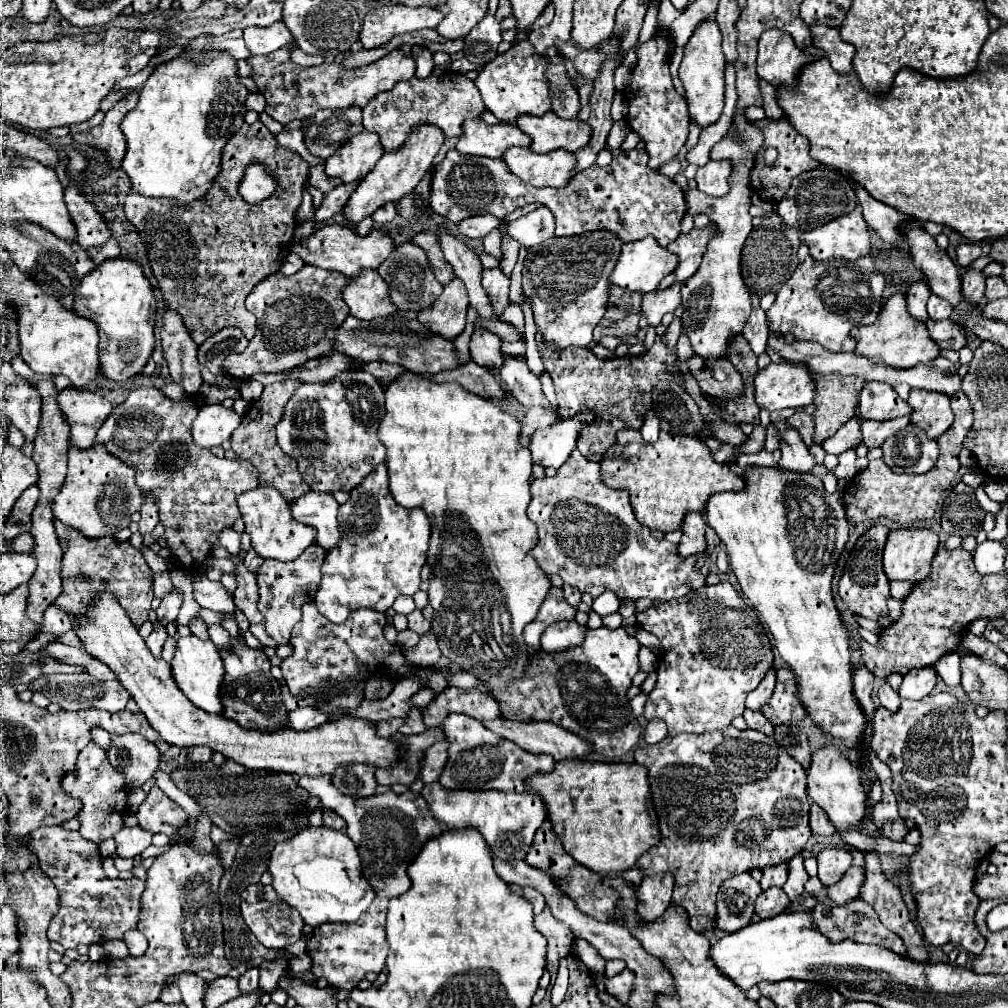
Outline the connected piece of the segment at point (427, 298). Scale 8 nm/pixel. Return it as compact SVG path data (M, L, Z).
M411 242L399 244L399 246L387 256L387 260L383 262L383 266L377 268L377 272L379 272L379 276L381 276L381 278L387 282L387 286L389 286L389 298L391 298L393 306L395 306L397 310L401 310L401 312L409 312L409 310L419 312L419 310L431 308L433 302L435 302L435 298L439 298L439 294L443 292L441 282L437 282L435 274L431 272L427 254L425 254L419 246L415 246L415 244L411 244Z

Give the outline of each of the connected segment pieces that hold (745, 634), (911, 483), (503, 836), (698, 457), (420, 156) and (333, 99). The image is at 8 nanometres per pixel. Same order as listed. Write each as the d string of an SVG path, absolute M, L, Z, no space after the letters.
M729 582L701 586L699 590L683 598L675 598L675 602L661 602L657 606L649 606L647 610L637 614L637 624L661 640L661 656L657 662L657 686L649 694L643 716L647 720L665 720L669 734L703 734L707 730L721 730L729 726L735 716L743 714L747 694L759 686L767 670L773 666L769 638L755 610Z
M959 392L951 398L953 408L953 424L951 428L937 440L939 442L939 458L937 464L927 474L895 474L883 460L871 460L869 466L863 472L857 472L841 492L845 514L851 526L857 526L861 522L879 522L879 520L893 520L903 526L909 526L917 520L931 520L937 502L943 492L947 492L961 468L959 464L959 452L963 446L963 440L973 424L973 410L969 406L969 398Z
M431 782L431 784L423 786L421 796L435 808L435 820L437 822L441 822L445 828L477 828L483 834L493 856L499 856L501 860L525 860L537 828L547 818L545 806L543 806L539 794L535 794L533 790L525 790L523 794L495 792L495 790L491 790L491 792L469 792L469 790L447 790L439 782Z
M621 430L617 434L617 444L601 460L601 480L611 488L629 490L635 518L643 526L647 526L651 530L661 530L661 532L681 530L685 514L687 512L703 512L705 502L713 494L729 492L729 490L743 490L743 476L739 472L731 470L729 466L721 466L719 462L715 462L709 448L697 436L673 436L667 432L661 432L661 436L655 444L647 444L647 442L643 442L639 432Z
M415 126L413 132L407 138L407 144L393 154L383 154L383 158L377 162L377 166L371 170L371 174L367 174L367 178L363 178L355 192L351 194L349 202L343 208L343 216L351 226L357 226L363 218L371 216L377 208L385 206L387 202L397 202L399 198L411 194L417 184L421 182L421 178L427 174L427 170L433 164L433 158L437 156L441 144L445 142L443 132L435 126Z
M295 44L291 46L283 46L279 50L275 50L273 54L267 54L267 56L249 56L247 58L247 64L251 66L251 78L253 82L257 84L259 92L265 96L267 100L267 106L265 106L265 114L269 114L273 120L281 122L281 124L289 124L293 120L307 120L311 116L315 116L317 110L323 110L323 108L351 108L351 106L359 106L363 108L373 96L377 96L379 92L385 92L385 90L391 90L397 82L401 80L411 80L415 76L415 62L411 56L403 54L403 50L393 50L391 54L383 56L381 60L373 62L373 64L367 64L367 66L361 66L361 68L343 68L341 64L337 62L331 62L331 64L321 64L321 66L311 66L311 68L303 68L303 66L297 66L293 60L291 60L291 50L295 48Z

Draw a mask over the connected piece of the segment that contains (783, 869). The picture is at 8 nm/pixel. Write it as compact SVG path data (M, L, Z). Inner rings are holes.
M785 864L763 868L763 878L761 878L761 882L759 882L763 890L767 890L767 888L771 888L771 886L783 888L785 882L787 882L787 866L785 866Z

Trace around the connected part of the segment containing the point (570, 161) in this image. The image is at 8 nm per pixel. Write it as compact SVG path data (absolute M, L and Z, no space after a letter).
M507 148L503 160L511 174L539 188L567 186L567 182L571 180L571 170L575 168L575 156L567 150L535 154L527 148Z

